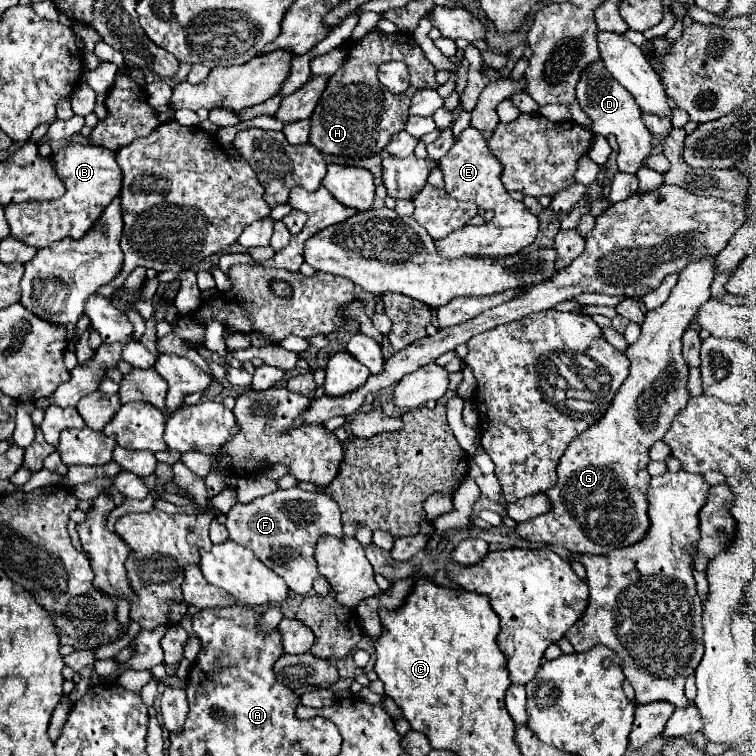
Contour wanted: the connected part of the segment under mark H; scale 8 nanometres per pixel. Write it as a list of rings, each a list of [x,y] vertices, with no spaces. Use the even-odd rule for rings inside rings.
[[[371,30],[359,42],[347,44],[345,64],[329,78],[329,84],[311,116],[309,144],[323,154],[343,158],[369,158],[385,150],[391,136],[405,128],[409,116],[409,104],[419,88],[437,88],[435,68],[425,58],[411,34],[381,36]],[[389,60],[401,60],[411,74],[409,90],[403,94],[387,92],[377,80],[377,66]]]

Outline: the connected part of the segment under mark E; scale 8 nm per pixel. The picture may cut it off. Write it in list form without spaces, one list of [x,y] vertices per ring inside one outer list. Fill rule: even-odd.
[[[469,126],[459,140],[453,144],[449,154],[439,160],[441,172],[445,176],[445,190],[457,200],[469,200],[485,210],[493,210],[495,218],[483,226],[467,226],[451,232],[447,238],[437,240],[437,250],[445,258],[463,258],[463,256],[507,256],[519,254],[523,248],[531,246],[537,236],[537,216],[533,216],[523,202],[515,202],[501,182],[501,162],[487,148],[487,140],[479,130]]]

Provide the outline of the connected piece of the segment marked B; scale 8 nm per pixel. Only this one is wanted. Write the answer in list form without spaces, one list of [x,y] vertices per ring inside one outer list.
[[[69,142],[63,150],[53,154],[53,168],[65,184],[65,194],[57,200],[29,200],[25,204],[5,206],[5,218],[11,228],[11,236],[37,250],[47,248],[51,242],[83,238],[95,220],[103,214],[105,206],[121,192],[121,170],[115,162],[115,152],[93,144]]]

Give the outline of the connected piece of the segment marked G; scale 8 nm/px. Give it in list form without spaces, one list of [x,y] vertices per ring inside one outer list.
[[[707,256],[699,262],[691,262],[689,268],[685,268],[679,274],[679,282],[671,290],[667,302],[655,310],[645,312],[645,322],[641,324],[641,336],[625,352],[625,356],[631,362],[629,376],[617,390],[617,396],[613,398],[613,404],[609,404],[605,416],[601,416],[601,420],[597,420],[593,426],[589,426],[589,430],[581,432],[581,436],[577,436],[577,440],[569,444],[557,466],[557,484],[553,488],[547,488],[547,492],[543,492],[551,502],[551,512],[531,518],[529,522],[519,522],[515,532],[521,538],[535,544],[559,544],[571,552],[609,554],[611,550],[635,544],[645,536],[649,528],[649,516],[647,516],[649,504],[645,494],[649,484],[649,474],[647,474],[649,448],[655,442],[663,440],[675,414],[679,414],[687,406],[689,394],[685,384],[687,384],[689,366],[681,356],[681,336],[687,330],[689,322],[695,318],[699,306],[709,300],[709,286],[715,278],[713,266],[715,266],[713,256]]]

